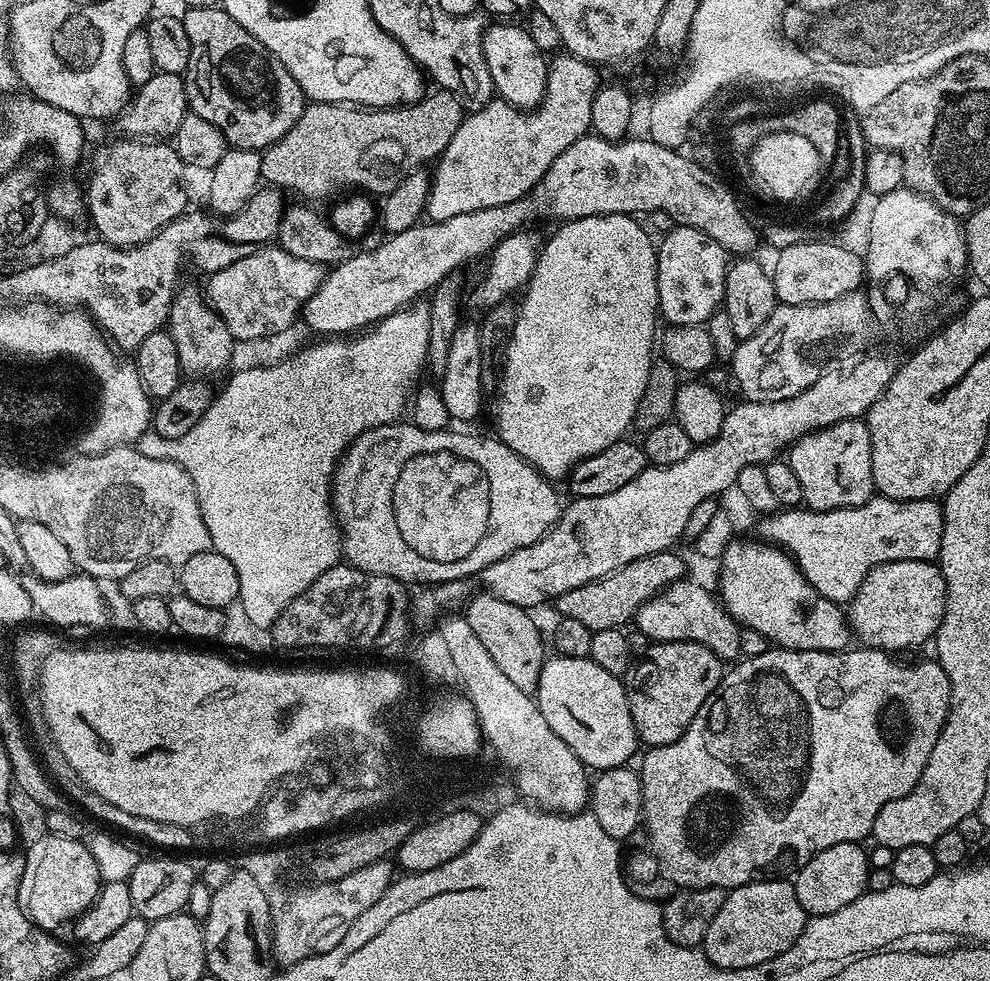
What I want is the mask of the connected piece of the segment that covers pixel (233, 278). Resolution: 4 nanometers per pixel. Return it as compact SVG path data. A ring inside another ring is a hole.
M261 246L247 254L237 256L235 262L207 277L206 299L212 309L226 322L233 341L260 340L263 336L276 336L284 332L303 313L304 304L318 290L326 275L325 265L296 258L285 248L279 246Z

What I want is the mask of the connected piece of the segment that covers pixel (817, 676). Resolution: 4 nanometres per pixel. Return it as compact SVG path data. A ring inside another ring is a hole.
M772 646L769 647L766 654L758 654L757 656L741 659L739 662L733 663L725 671L722 682L714 690L714 694L710 694L710 698L706 698L706 702L702 702L702 710L698 710L698 714L694 714L694 722L690 722L690 726L684 731L682 738L678 738L672 744L663 744L657 748L649 747L644 752L644 761L640 769L638 769L641 780L641 798L647 799L648 828L651 829L656 852L660 852L660 864L664 864L664 872L668 872L668 876L672 876L672 880L678 880L683 883L686 890L699 889L700 880L704 880L704 876L700 876L700 872L720 872L720 888L731 890L743 884L751 884L753 880L767 880L768 878L764 875L764 872L770 878L779 877L781 874L795 873L796 871L792 864L796 864L801 868L811 856L826 850L830 846L838 846L838 842L855 844L863 841L863 836L867 837L871 833L874 826L874 818L878 818L878 810L882 810L882 806L886 806L886 802L894 802L894 798L902 798L906 794L910 794L910 790L914 790L918 778L922 778L922 770L926 770L926 762L930 762L930 750L934 750L934 742L938 742L938 734L942 734L942 726L948 721L950 678L946 678L946 670L942 670L939 662L932 658L922 661L921 664L899 664L896 661L899 659L895 655L881 652L879 648L866 648L863 646L854 648L843 652L819 652L818 650L794 650L793 648Z

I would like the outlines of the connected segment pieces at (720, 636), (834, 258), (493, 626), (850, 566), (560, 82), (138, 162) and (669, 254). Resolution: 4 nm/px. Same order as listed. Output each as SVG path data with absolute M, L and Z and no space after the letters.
M691 578L675 580L673 584L650 598L636 612L634 626L646 634L657 644L666 642L698 642L705 644L714 654L718 654L725 662L736 662L741 659L738 638L741 625L737 624L724 611L719 599L712 596L700 584L695 584Z
M801 238L779 249L775 255L776 265L771 265L770 275L774 282L777 301L782 304L802 306L803 304L825 304L831 300L841 300L846 294L857 291L861 287L860 283L865 283L866 280L864 256L856 253L852 248L847 248L844 244L831 244L828 240Z
M483 590L477 592L477 596L475 593L466 604L466 615L474 634L478 634L482 646L490 650L490 658L494 658L498 670L502 670L502 674L510 678L513 686L518 686L518 690L529 694L535 693L546 659L546 640L545 637L544 640L540 637L540 632L532 621L533 613L527 608L502 602L502 598L494 598Z
M877 495L857 508L839 508L829 512L811 510L777 510L759 517L761 541L775 544L784 549L800 567L800 573L830 602L847 605L854 598L858 586L878 566L899 560L931 560L940 555L944 509L935 499L931 500L888 500Z
M571 54L551 57L546 78L546 94L535 110L516 108L513 104L493 98L480 108L469 111L458 126L450 146L435 161L436 176L431 177L432 189L428 192L426 216L429 221L455 218L457 214L470 214L470 210L486 210L490 206L506 206L518 198L527 196L532 187L544 176L544 172L580 136L589 135L592 127L592 107L602 81L593 65Z
M120 138L104 152L104 157L96 164L96 173L86 184L86 216L96 227L95 235L107 244L119 248L133 248L135 244L146 242L162 226L178 218L189 207L188 192L184 189L186 166L171 143L151 144L148 138Z
M677 224L663 233L656 250L656 277L658 278L658 298L660 299L659 315L668 319L669 325L690 326L691 324L707 325L710 317L723 305L724 283L730 263L730 253L714 238L702 234L702 230L694 230L694 226Z

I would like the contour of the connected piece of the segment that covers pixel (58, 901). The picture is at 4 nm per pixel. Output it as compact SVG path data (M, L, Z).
M47 835L38 842L29 845L24 858L24 873L20 879L20 908L27 912L28 919L37 927L53 924L57 930L64 928L64 923L75 921L82 913L100 897L102 879L91 853L89 845L83 839L75 840L55 835Z

